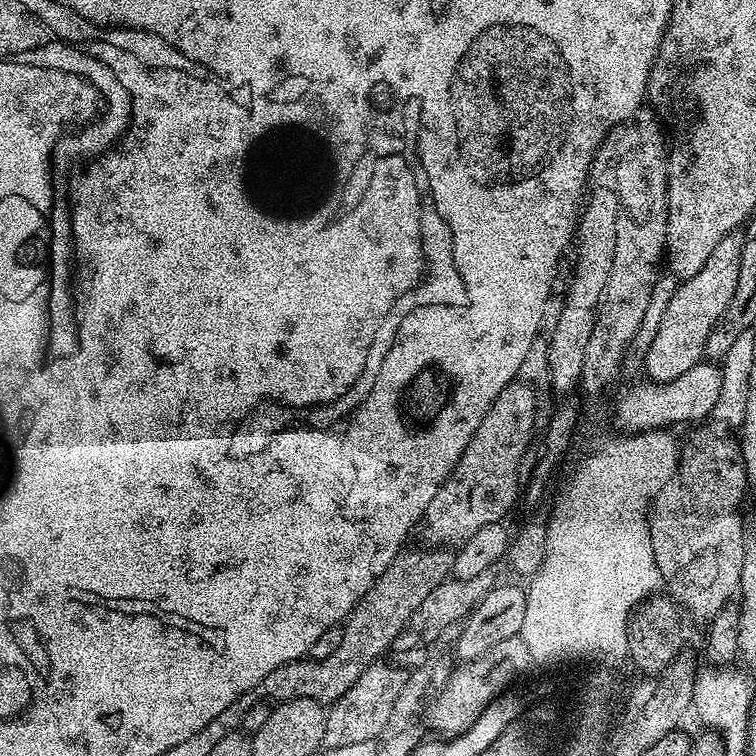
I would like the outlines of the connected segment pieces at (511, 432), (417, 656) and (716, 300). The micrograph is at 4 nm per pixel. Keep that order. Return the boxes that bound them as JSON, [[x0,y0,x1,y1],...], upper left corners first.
[[418,378,536,548],[390,568,499,670],[644,231,743,384]]

